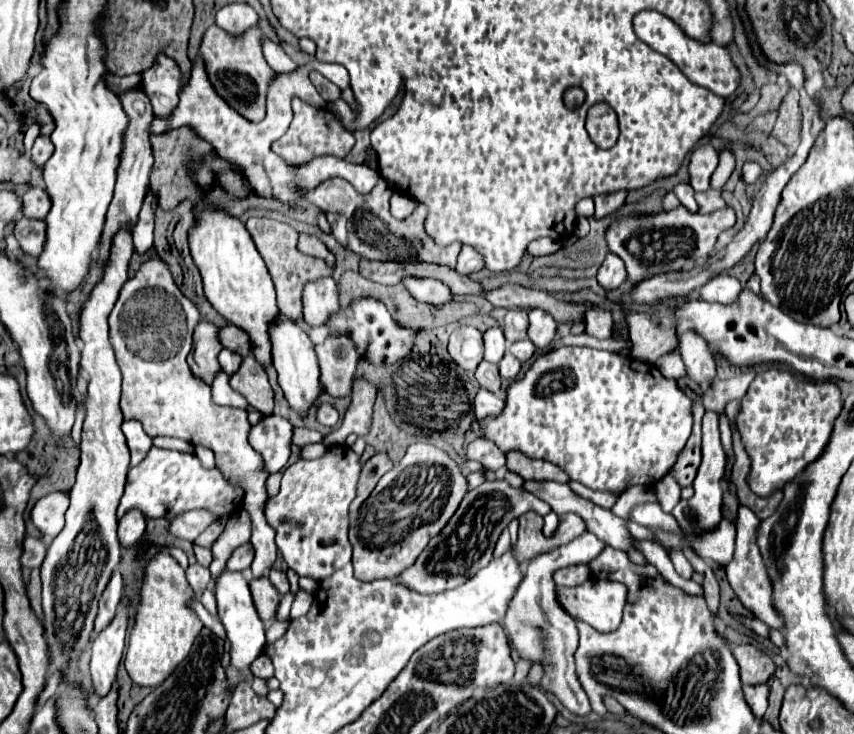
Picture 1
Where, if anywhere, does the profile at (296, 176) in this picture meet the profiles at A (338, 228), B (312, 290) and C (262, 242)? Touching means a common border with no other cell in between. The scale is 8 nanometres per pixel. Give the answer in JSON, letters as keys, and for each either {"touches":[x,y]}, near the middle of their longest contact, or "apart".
{"A":"apart","B":"apart","C":"apart"}

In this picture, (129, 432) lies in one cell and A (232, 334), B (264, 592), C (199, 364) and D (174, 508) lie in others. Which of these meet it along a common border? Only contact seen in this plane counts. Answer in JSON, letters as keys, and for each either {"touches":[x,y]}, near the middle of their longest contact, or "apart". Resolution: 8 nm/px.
{"A":"apart","B":"apart","C":"apart","D":{"touches":[142,460]}}

